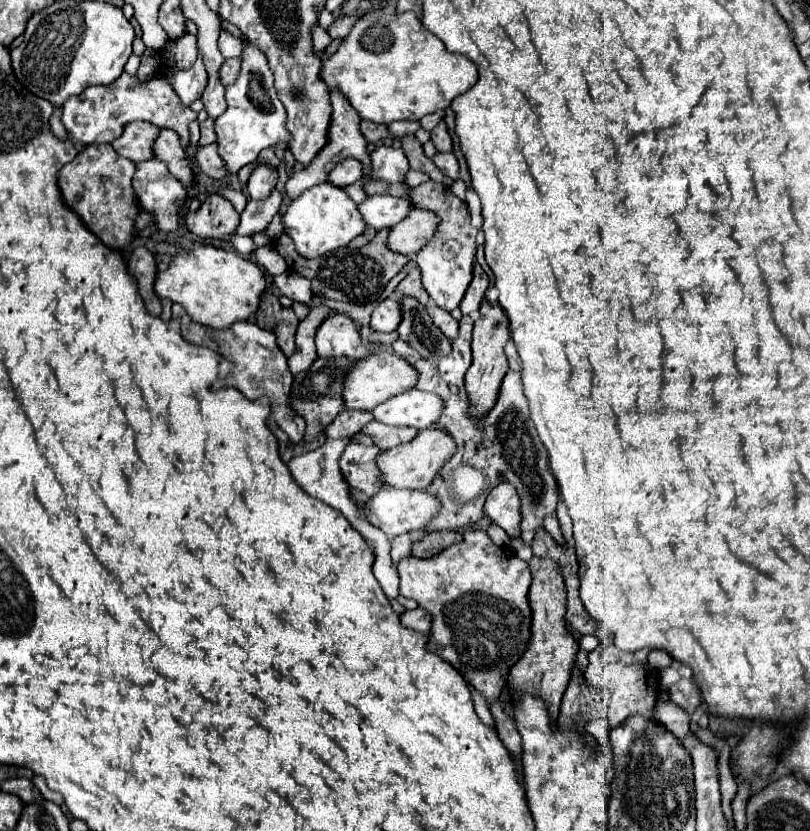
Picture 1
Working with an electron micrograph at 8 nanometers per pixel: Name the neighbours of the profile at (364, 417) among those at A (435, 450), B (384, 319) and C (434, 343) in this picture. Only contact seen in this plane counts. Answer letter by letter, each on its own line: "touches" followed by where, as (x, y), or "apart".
A: apart
B: apart
C: apart

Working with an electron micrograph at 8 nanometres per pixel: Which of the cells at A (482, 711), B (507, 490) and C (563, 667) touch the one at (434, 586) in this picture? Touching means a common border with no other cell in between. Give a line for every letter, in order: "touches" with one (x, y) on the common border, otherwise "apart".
A: touches (480, 693)
B: touches (517, 555)
C: touches (529, 625)

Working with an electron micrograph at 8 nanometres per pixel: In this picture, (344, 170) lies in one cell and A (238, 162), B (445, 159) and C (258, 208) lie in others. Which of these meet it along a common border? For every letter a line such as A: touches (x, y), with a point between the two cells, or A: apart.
A: apart
B: apart
C: apart

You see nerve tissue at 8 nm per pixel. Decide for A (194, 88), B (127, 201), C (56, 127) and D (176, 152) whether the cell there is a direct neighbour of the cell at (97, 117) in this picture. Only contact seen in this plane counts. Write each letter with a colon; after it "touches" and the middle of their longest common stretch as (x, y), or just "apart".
A: touches (174, 90)
B: touches (97, 143)
C: touches (63, 123)
D: touches (177, 134)

